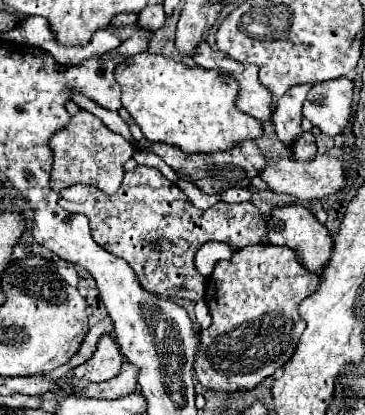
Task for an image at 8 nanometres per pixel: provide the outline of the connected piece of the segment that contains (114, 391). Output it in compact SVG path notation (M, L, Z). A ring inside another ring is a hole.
M125 361L121 365L121 371L115 375L115 379L105 383L89 383L79 391L81 397L95 397L95 399L119 399L137 389L137 373L139 369Z

